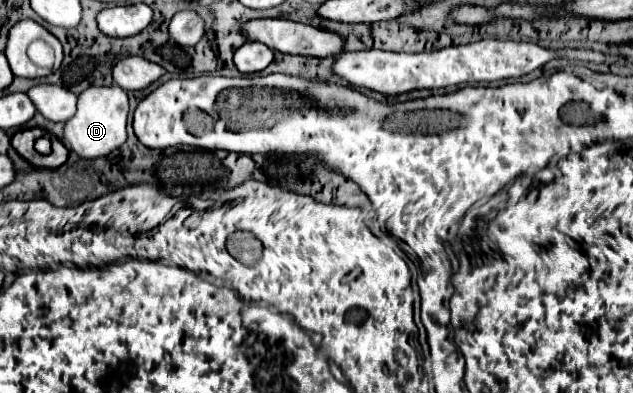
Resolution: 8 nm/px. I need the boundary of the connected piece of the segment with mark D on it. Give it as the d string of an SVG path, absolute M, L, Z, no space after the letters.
M89 86L83 94L79 94L77 114L67 120L63 144L77 152L81 158L101 158L111 150L119 148L127 140L127 114L129 114L129 98L127 90L121 86Z

